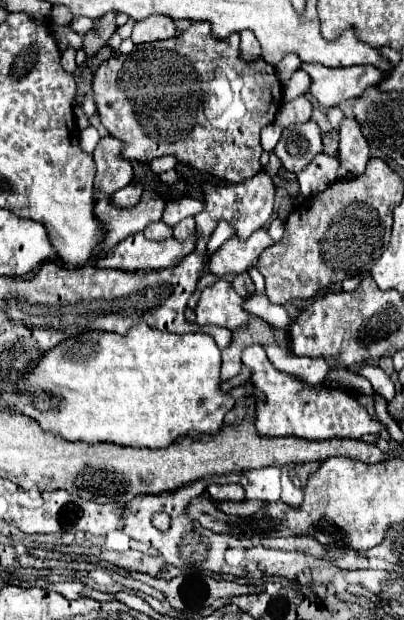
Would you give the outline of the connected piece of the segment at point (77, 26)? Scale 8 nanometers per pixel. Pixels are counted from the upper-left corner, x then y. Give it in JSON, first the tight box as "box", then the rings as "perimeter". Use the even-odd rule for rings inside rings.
{"box":[70,17,94,35],"perimeter":[[[74,17],[72,21],[70,21],[70,29],[74,31],[74,33],[78,33],[78,35],[84,35],[86,31],[90,31],[92,29],[92,25],[94,25],[94,21],[92,19],[86,19],[86,17]]]}

